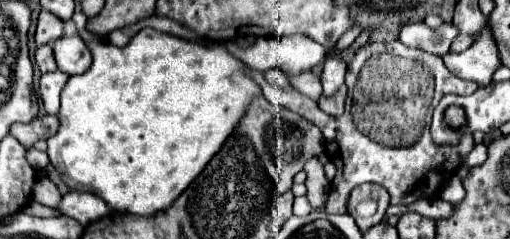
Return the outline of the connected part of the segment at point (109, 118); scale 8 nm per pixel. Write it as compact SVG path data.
M144 28L140 30L126 46L114 46L102 38L98 38L96 34L84 34L82 36L84 42L88 44L90 52L92 52L92 66L80 74L80 76L70 76L64 90L62 90L62 106L60 106L60 128L54 136L48 138L48 156L50 162L56 166L56 170L62 174L64 182L78 192L92 192L96 196L100 196L104 202L108 202L114 210L118 212L130 212L130 214L138 214L138 216L148 216L154 214L158 210L166 210L188 186L190 182L204 170L206 162L210 162L210 158L222 148L222 144L226 142L226 136L232 134L234 126L238 122L242 122L242 114L246 114L246 106L250 106L250 102L262 94L262 88L250 78L250 74L246 72L248 66L234 58L226 44L200 44L200 42L192 42L192 40L184 40L178 38L174 34L166 34L166 32L158 32L154 28Z

